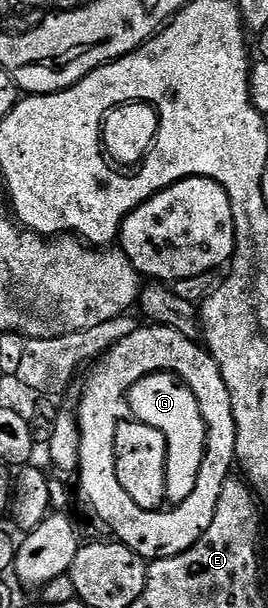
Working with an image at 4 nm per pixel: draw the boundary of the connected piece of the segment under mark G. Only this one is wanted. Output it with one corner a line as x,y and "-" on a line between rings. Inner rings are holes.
152,373
134,383
128,390
126,409
133,418
149,424
165,436
168,457
165,463
165,487
167,500
172,505
181,505
196,490
200,481
200,468
204,458
204,448
208,445
206,423
198,407
196,397
184,386
179,377
171,373

